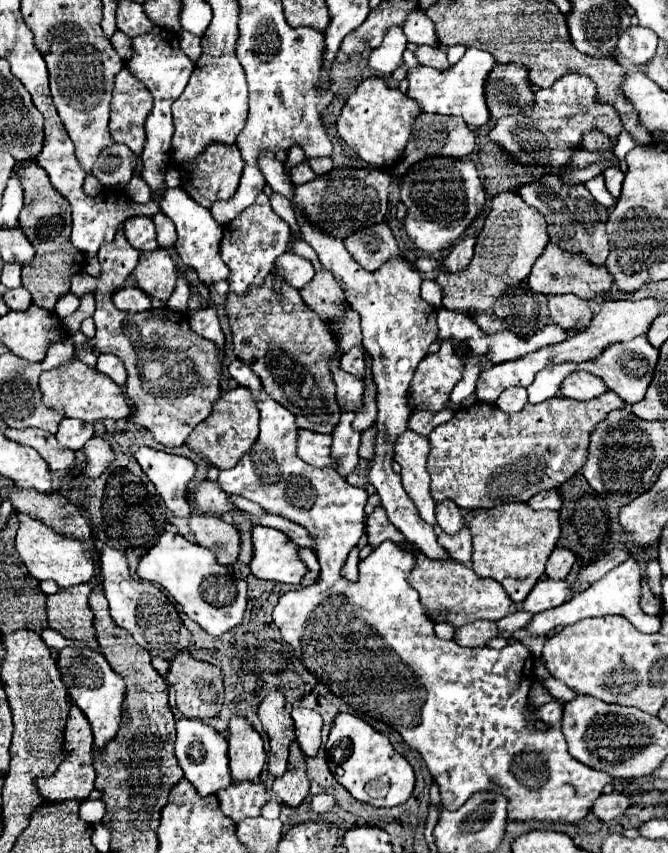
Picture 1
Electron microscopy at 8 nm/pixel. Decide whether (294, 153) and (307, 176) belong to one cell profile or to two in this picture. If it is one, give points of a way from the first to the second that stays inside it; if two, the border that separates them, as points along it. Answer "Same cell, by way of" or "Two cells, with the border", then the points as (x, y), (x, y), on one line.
Two cells, with the border (289, 177), (291, 170), (296, 165), (299, 165), (302, 161), (305, 160)

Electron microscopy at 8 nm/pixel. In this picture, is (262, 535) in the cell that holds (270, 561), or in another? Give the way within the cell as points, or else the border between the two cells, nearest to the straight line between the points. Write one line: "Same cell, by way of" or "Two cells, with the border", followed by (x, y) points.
Same cell, by way of (263, 548)

